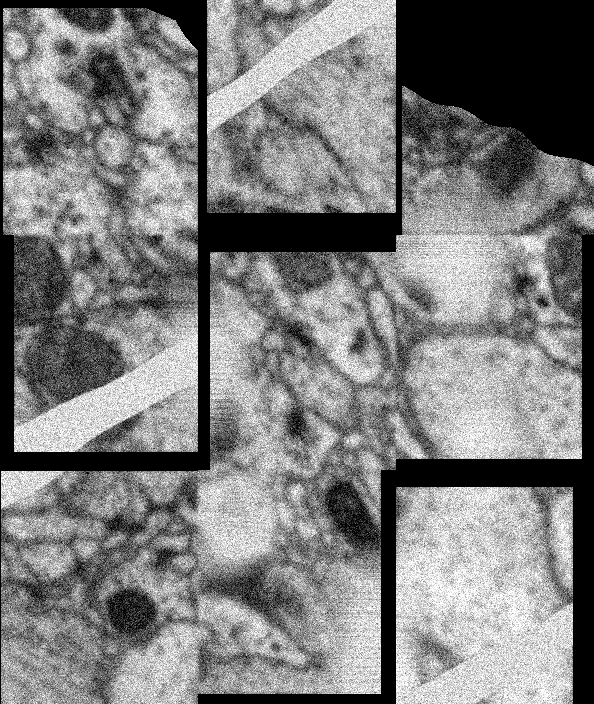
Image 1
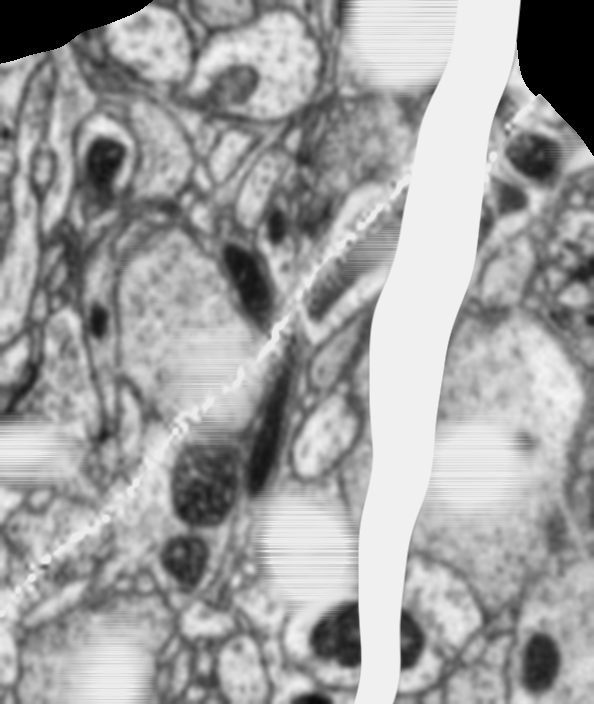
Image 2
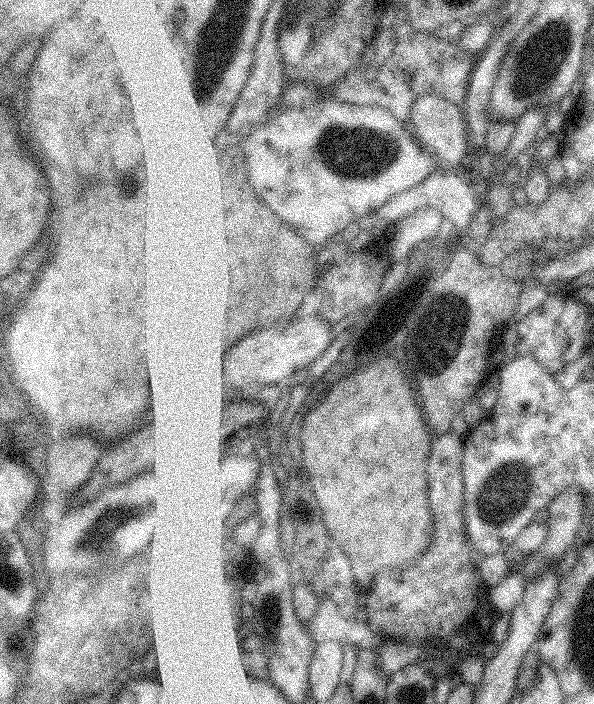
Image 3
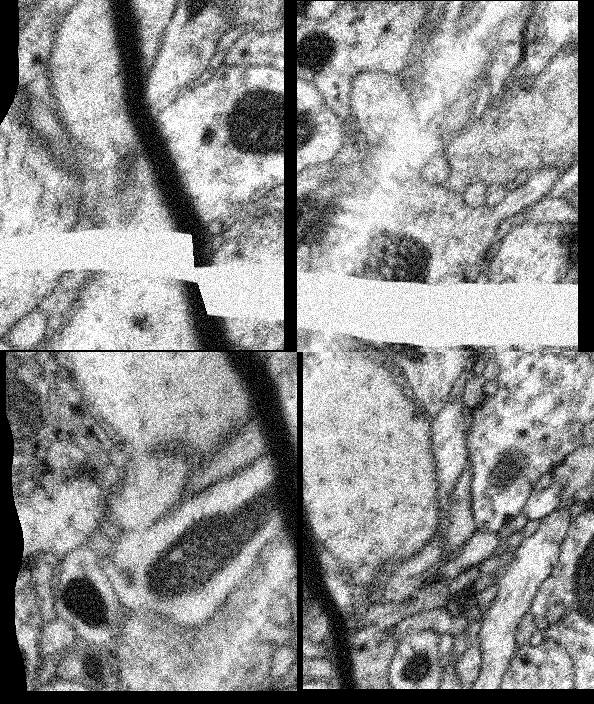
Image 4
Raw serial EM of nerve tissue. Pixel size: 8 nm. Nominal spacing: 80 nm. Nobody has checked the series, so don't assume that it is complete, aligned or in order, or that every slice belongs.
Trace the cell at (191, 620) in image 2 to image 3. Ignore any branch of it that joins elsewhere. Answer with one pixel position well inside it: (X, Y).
(457, 201)

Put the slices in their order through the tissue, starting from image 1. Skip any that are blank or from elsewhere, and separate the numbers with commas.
1, 3, 4, 2

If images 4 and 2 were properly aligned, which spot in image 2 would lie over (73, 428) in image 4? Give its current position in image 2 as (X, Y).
(573, 326)

